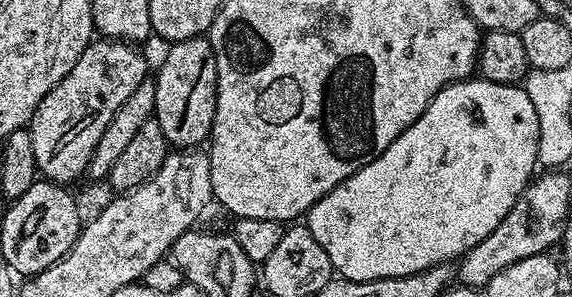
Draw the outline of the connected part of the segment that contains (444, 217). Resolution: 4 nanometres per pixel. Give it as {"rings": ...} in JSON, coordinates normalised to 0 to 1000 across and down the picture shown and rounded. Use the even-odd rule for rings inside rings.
{"rings":[[[841,266],[794,273],[760,320],[755,347],[748,347],[741,387],[734,387],[734,401],[727,401],[727,414],[720,414],[720,428],[705,441],[664,525],[650,535],[650,549],[629,562],[615,589],[608,589],[601,603],[601,616],[594,616],[580,643],[573,643],[573,657],[566,657],[566,670],[554,677],[542,700],[540,717],[533,721],[531,754],[545,778],[545,805],[552,805],[552,818],[559,818],[559,832],[566,832],[566,848],[572,852],[584,902],[584,919],[593,936],[608,946],[656,946],[680,933],[712,933],[727,926],[757,892],[799,882],[813,865],[818,845],[825,845],[825,832],[832,832],[846,805],[853,805],[853,791],[860,791],[860,778],[867,778],[867,764],[874,764],[881,724],[888,724],[888,710],[895,710],[902,670],[909,670],[909,657],[927,620],[937,582],[934,562],[937,566],[942,552],[939,529],[942,465],[944,431],[937,370],[930,360],[930,343],[911,283],[883,286]]]}

